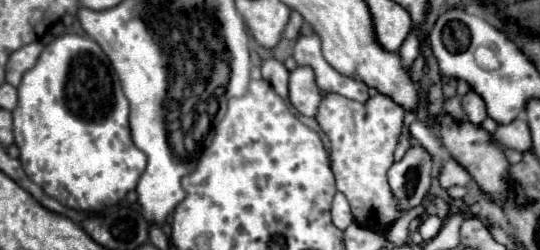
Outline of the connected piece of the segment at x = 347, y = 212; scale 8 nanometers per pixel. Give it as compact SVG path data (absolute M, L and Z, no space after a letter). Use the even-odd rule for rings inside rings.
M341 192L335 194L331 216L333 216L333 224L335 224L339 230L345 230L345 228L353 222L353 214L351 214L351 208L349 208L349 202L347 202L345 194L341 194Z

